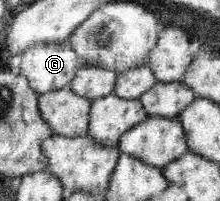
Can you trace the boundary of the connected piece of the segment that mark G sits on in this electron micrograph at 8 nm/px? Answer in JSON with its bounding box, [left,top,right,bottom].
[21,39,78,95]

